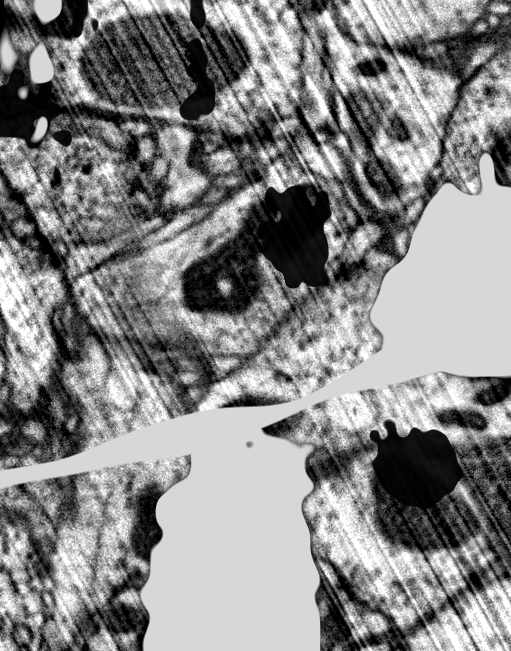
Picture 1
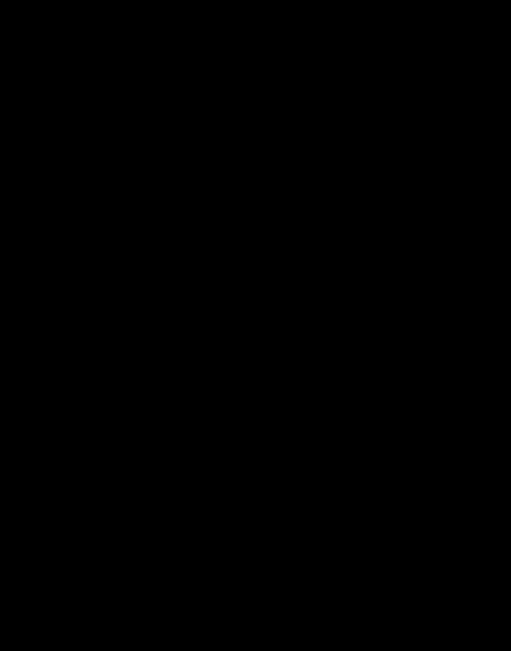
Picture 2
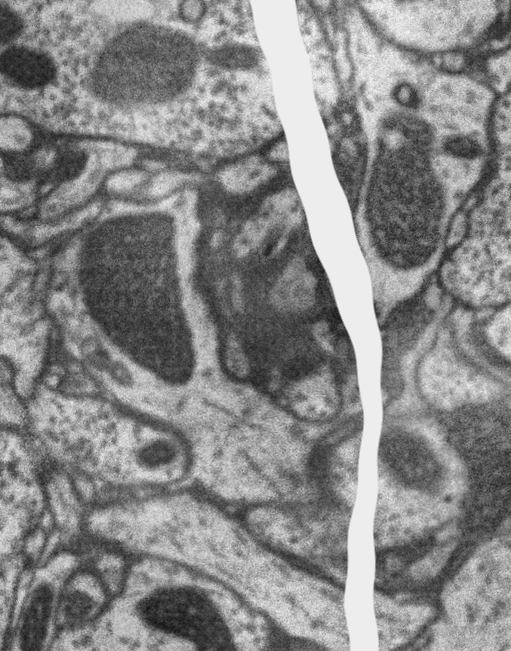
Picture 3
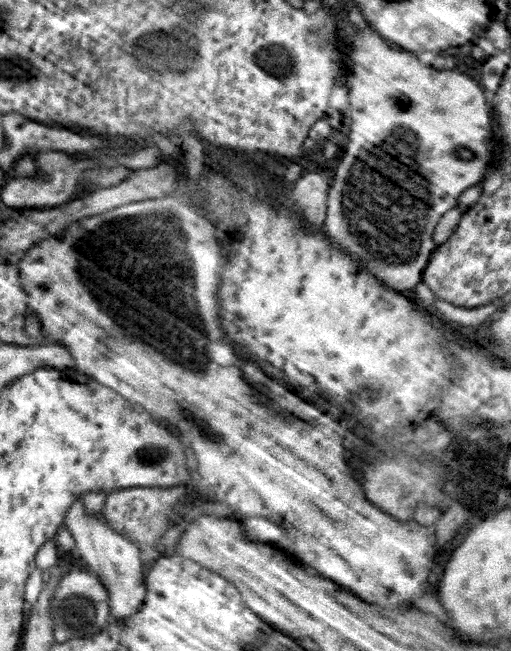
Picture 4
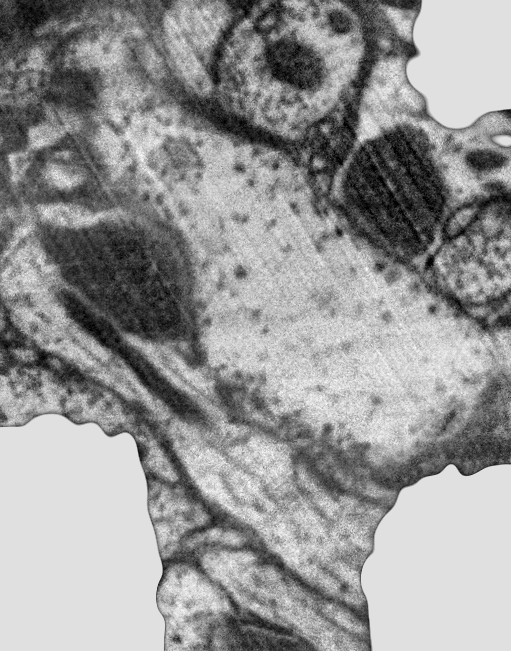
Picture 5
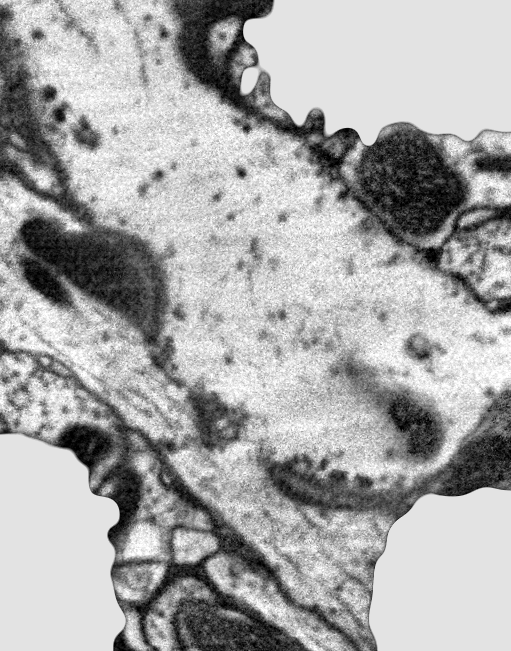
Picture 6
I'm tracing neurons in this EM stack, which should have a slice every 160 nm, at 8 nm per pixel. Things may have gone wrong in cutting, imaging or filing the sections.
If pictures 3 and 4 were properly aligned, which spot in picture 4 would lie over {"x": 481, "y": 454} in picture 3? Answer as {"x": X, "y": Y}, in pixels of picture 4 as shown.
{"x": 469, "y": 456}

